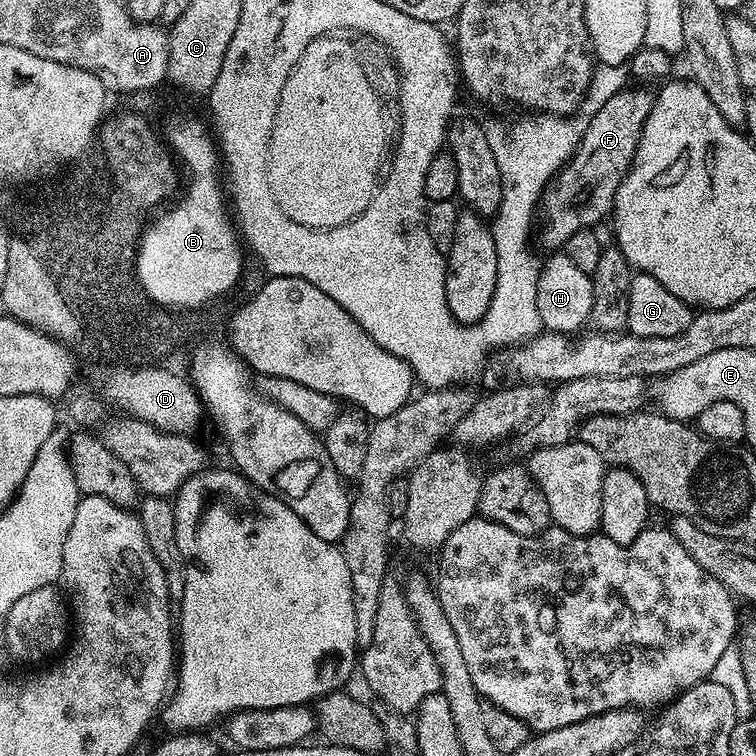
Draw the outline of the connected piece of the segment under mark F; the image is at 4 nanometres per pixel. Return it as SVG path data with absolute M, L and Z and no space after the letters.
M625 86L621 92L614 94L614 98L610 98L610 102L606 102L606 106L602 106L602 110L587 117L584 133L574 154L544 189L538 205L538 244L540 240L542 247L552 248L548 250L563 249L570 234L578 234L578 230L583 228L595 229L596 224L612 216L618 186L622 186L632 168L632 160L636 156L640 135L654 99L653 93L644 89L647 87L632 87Z

